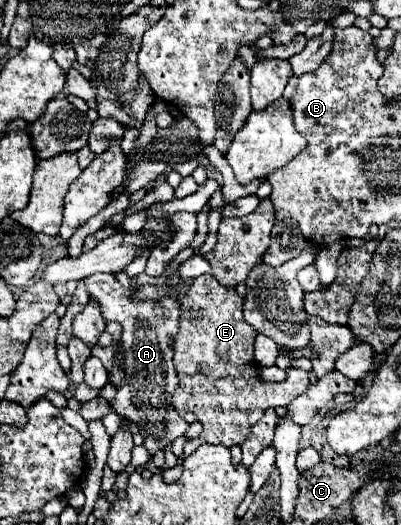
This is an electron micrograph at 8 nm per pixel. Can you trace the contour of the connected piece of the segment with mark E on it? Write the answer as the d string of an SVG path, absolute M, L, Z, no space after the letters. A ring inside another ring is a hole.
M214 276L194 278L180 300L180 332L174 344L174 366L180 378L180 388L172 402L174 410L178 414L194 412L204 426L202 440L226 448L242 446L250 428L266 410L288 406L310 386L308 374L298 368L292 368L290 376L280 384L260 378L254 360L256 332L246 324L242 306L244 298L232 288L220 286Z

